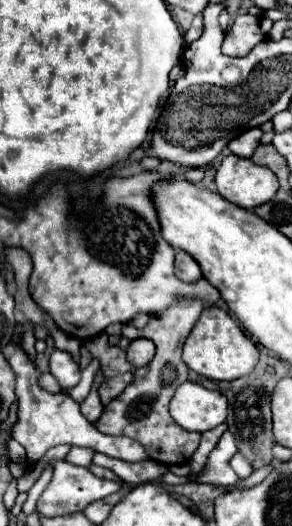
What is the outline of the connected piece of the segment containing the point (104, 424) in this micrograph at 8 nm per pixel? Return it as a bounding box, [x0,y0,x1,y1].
[96,299,204,465]

